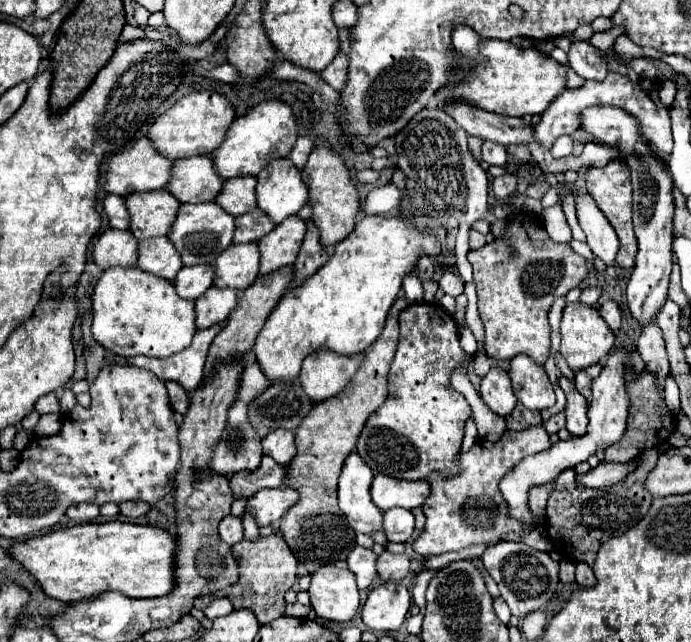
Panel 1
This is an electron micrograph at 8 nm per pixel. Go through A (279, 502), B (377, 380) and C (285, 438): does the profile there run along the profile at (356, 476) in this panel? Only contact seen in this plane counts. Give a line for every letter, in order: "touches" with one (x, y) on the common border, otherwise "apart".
A: apart
B: touches (337, 495)
C: apart

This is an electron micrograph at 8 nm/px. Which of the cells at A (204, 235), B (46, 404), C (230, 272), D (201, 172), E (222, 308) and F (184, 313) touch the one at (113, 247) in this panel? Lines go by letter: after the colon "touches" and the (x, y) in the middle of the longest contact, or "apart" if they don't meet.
A: apart
B: apart
C: apart
D: apart
E: apart
F: touches (119, 265)

